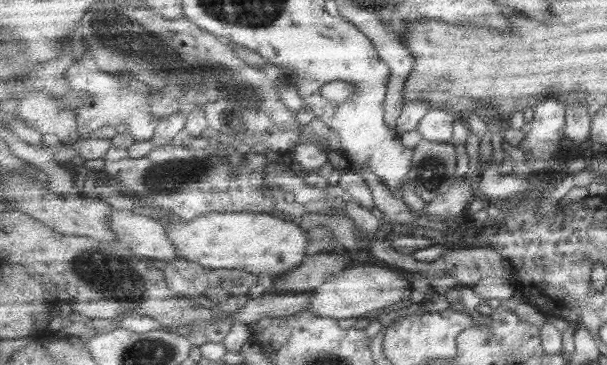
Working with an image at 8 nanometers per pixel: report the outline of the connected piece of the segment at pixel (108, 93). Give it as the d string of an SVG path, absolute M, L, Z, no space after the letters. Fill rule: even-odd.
M80 59L72 71L68 71L68 83L72 83L72 89L76 91L88 91L90 101L84 107L78 107L78 119L80 119L80 137L90 135L102 127L118 127L126 125L126 131L134 137L134 141L148 141L152 143L156 129L160 127L160 119L152 115L152 101L150 101L150 87L146 83L134 81L130 87L124 87L114 75L102 73L102 71L90 71L86 59Z

